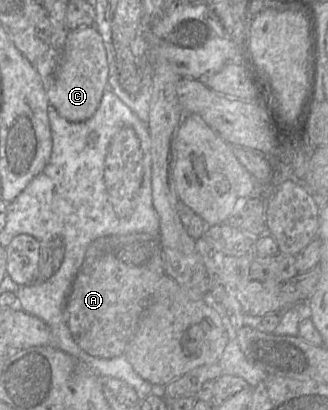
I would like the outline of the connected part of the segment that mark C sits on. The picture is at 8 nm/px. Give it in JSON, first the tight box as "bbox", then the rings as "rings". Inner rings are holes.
{"bbox":[47,26,109,122],"rings":[[[94,26],[70,30],[56,73],[47,89],[49,103],[58,113],[71,122],[83,122],[98,109],[104,93],[108,90],[109,64],[104,41]]]}

